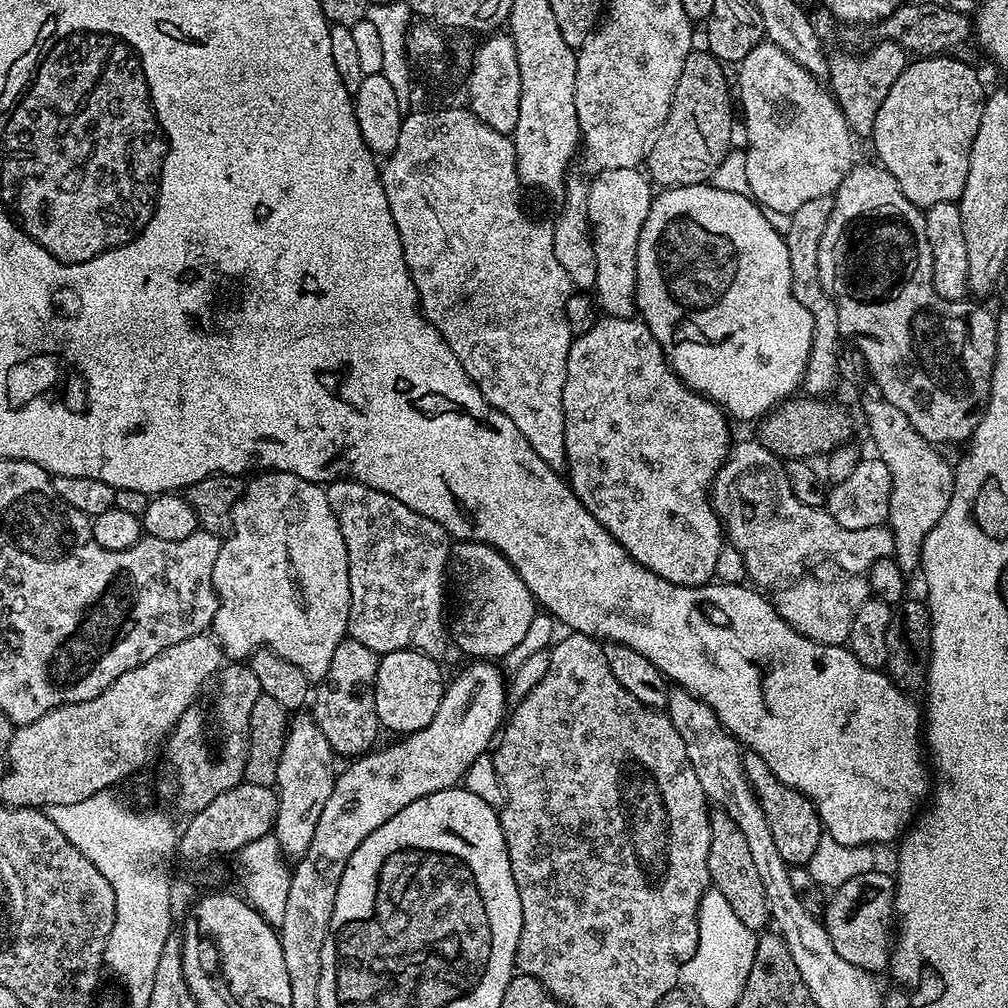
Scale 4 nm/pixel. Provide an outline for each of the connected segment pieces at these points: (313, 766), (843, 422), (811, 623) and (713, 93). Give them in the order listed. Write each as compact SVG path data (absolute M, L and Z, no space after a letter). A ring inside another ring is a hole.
M311 714L293 715L288 721L286 746L282 748L274 788L278 802L274 835L285 857L298 858L306 854L310 842L314 842L318 818L322 818L322 810L326 807L330 794L334 794L338 775L336 763L338 757L333 752L330 742L326 742L322 730L318 730L316 719Z
M797 394L787 400L781 400L767 416L759 421L760 429L754 432L770 454L779 456L781 460L808 460L812 455L823 457L849 443L852 437L852 420L848 412L840 404L835 404L832 398L817 398L807 394Z
M844 574L839 577L841 580L815 580L812 576L815 575L797 578L775 593L777 614L790 626L794 626L798 634L814 642L847 645L850 626L854 626L854 618L862 602L870 599L867 579L860 574Z
M694 50L686 58L686 62L682 66L682 78L678 78L678 86L673 92L672 108L669 110L668 117L664 125L662 125L660 133L657 135L657 140L653 144L653 148L648 152L646 159L646 172L650 177L651 183L661 188L681 188L682 186L690 186L691 184L703 184L711 181L714 170L718 170L718 166L722 166L722 158L726 158L728 152L733 151L732 144L732 108L734 112L734 92L728 89L728 76L724 73L725 65L717 60L711 52L707 50Z

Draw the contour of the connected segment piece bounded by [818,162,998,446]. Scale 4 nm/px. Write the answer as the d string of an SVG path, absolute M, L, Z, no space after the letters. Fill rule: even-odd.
M857 163L848 172L848 177L837 186L832 196L832 209L830 210L830 222L826 222L826 234L822 234L822 242L818 246L818 278L822 278L822 286L832 295L832 300L838 310L838 326L840 335L845 341L860 340L854 345L861 361L872 371L872 380L875 391L883 400L890 402L890 406L898 406L906 418L931 444L945 446L944 444L960 444L971 440L978 422L982 422L984 411L990 398L992 389L992 375L994 374L994 362L996 361L996 347L998 346L998 334L996 333L997 317L992 316L984 308L971 304L971 299L955 301L955 303L944 300L934 290L934 258L930 250L930 241L926 238L926 222L924 212L915 208L902 194L898 182L894 182L894 174L890 174L879 163L872 164Z

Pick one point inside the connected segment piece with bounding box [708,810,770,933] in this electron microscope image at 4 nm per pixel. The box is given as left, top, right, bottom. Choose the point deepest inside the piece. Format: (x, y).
(731, 870)

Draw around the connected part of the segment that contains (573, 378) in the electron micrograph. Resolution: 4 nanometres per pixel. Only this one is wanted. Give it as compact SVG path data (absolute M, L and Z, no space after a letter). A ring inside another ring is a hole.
M605 315L597 319L594 326L586 334L575 337L570 346L570 354L566 362L566 386L562 386L562 410L564 411L564 433L566 434L566 479L572 485L574 494L606 526L606 530L627 550L642 566L646 566L654 574L666 578L666 582L674 582L678 586L702 586L715 577L718 566L718 554L726 546L726 533L720 523L720 517L712 509L710 489L720 468L734 444L732 432L728 429L729 417L720 405L707 400L699 392L687 388L680 381L676 371L668 362L664 348L650 334L650 330L639 318L614 317Z

